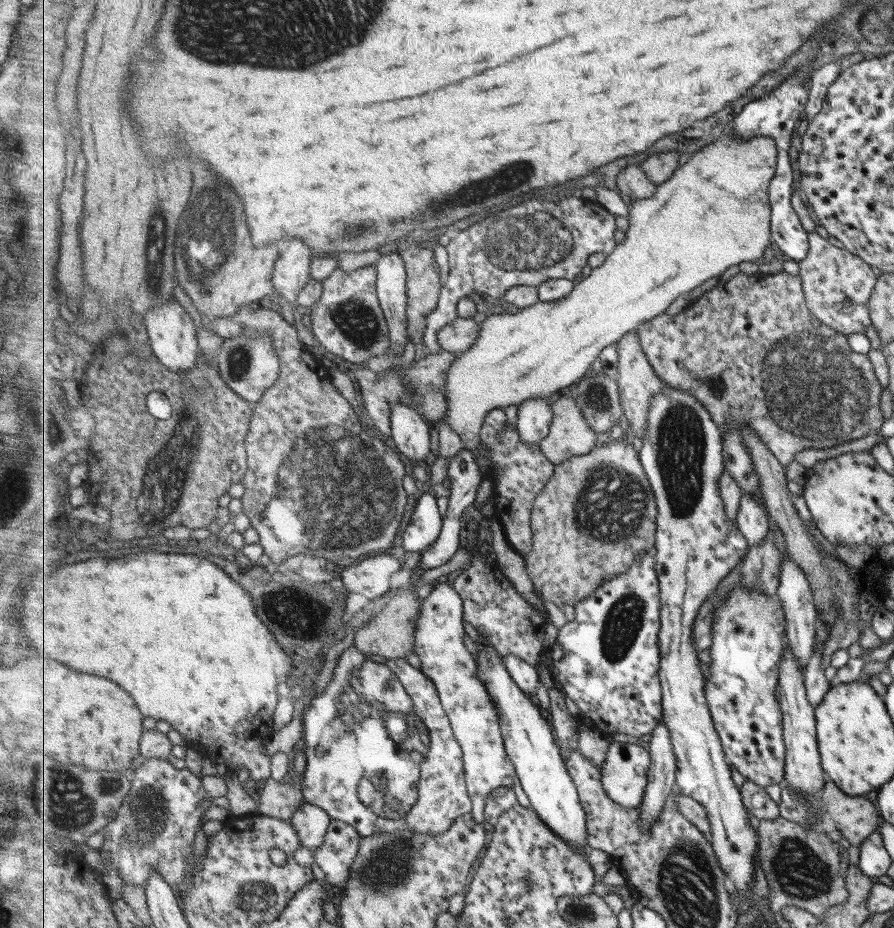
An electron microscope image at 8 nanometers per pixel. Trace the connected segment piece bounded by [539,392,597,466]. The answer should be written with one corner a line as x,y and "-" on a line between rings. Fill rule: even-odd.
568,392
554,402
550,433
540,442
540,448
555,466
569,457
589,454
596,446
597,431
589,425
577,400

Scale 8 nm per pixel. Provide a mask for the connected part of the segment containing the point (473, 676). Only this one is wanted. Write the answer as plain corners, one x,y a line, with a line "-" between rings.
438,582
429,596
423,599
419,627
415,633
415,653
420,658
422,671
436,684
445,713
452,722
452,730
465,756
466,781
473,803
471,813
477,821
483,822
486,820
485,801
499,787
513,789
525,807
531,807
532,804
520,782
516,764
509,757
496,702
487,685
481,683
479,663
465,645
463,620
464,600
460,593
449,586
449,582

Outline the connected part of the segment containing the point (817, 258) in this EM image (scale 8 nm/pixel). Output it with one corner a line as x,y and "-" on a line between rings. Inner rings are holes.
809,232
808,254
801,260
800,273
803,280
803,292
809,312
821,324
835,329
837,332
849,335
863,333
870,324
867,302
876,283
876,277
871,268
859,257
831,246
828,240
821,238
816,232

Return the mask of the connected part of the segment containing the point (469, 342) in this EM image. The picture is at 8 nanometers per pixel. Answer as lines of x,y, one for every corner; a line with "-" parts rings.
461,318
453,321
448,326
441,328
439,343
443,350
452,353
461,353
475,344
481,334
481,323
475,318

